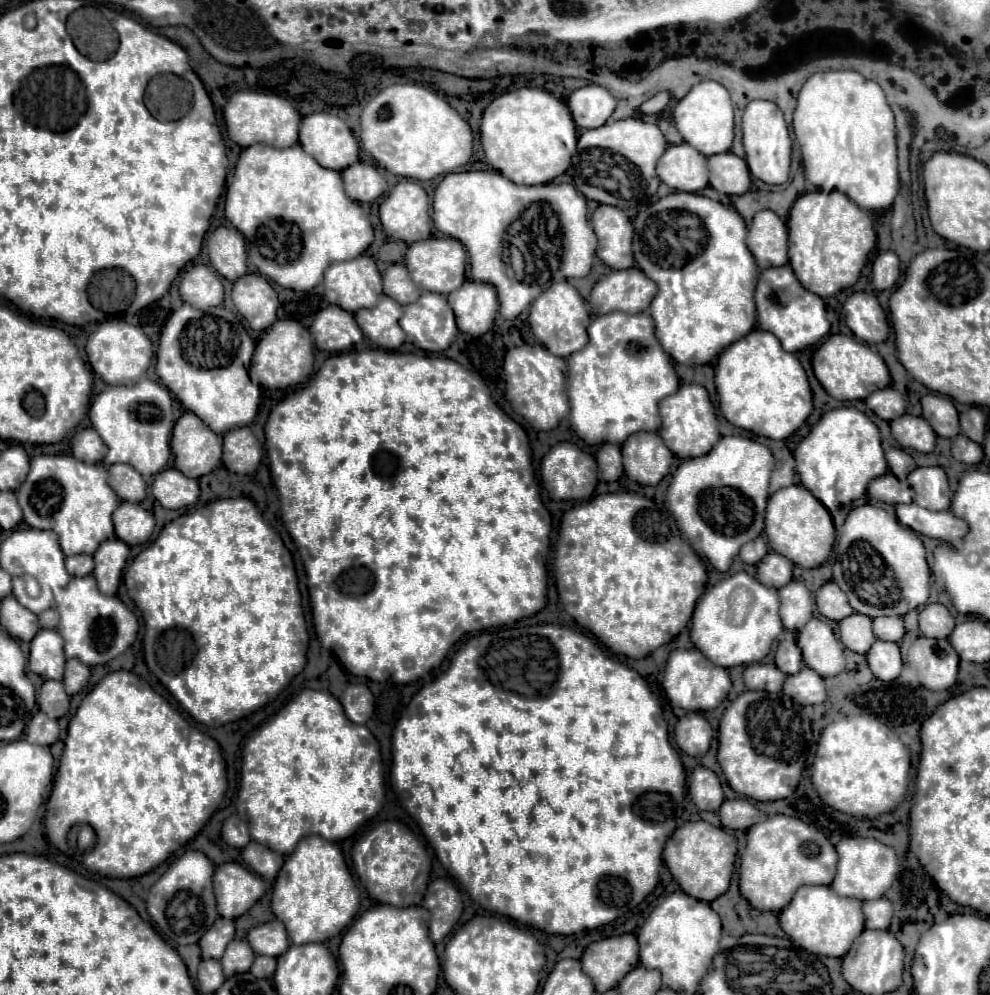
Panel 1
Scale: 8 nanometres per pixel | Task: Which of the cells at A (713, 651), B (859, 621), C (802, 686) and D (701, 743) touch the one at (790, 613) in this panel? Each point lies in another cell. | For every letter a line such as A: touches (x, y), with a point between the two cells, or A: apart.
A: touches (778, 611)
B: apart
C: apart
D: apart

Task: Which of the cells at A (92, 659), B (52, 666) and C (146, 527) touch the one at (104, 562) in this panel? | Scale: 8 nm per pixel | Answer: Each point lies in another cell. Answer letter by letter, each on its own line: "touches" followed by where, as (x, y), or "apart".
A: touches (98, 587)
B: apart
C: touches (122, 541)

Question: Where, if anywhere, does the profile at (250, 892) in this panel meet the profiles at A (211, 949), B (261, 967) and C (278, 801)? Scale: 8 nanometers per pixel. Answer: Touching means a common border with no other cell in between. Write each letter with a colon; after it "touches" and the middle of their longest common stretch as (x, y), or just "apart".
A: touches (226, 917)
B: apart
C: apart

